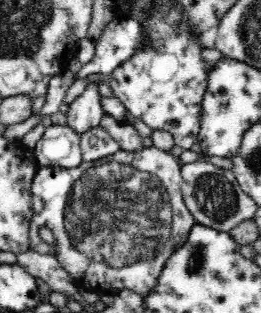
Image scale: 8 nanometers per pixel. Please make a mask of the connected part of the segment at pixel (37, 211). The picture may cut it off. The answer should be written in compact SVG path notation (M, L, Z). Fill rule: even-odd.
M153 145L139 152L119 149L95 162L82 161L75 168L38 168L31 186L33 216L28 226L30 249L55 255L63 268L69 271L80 292L115 294L129 289L146 297L156 287L157 277L171 253L187 240L196 224L180 189L181 165L179 157ZM40 226L51 229L55 238L54 247L38 238Z

